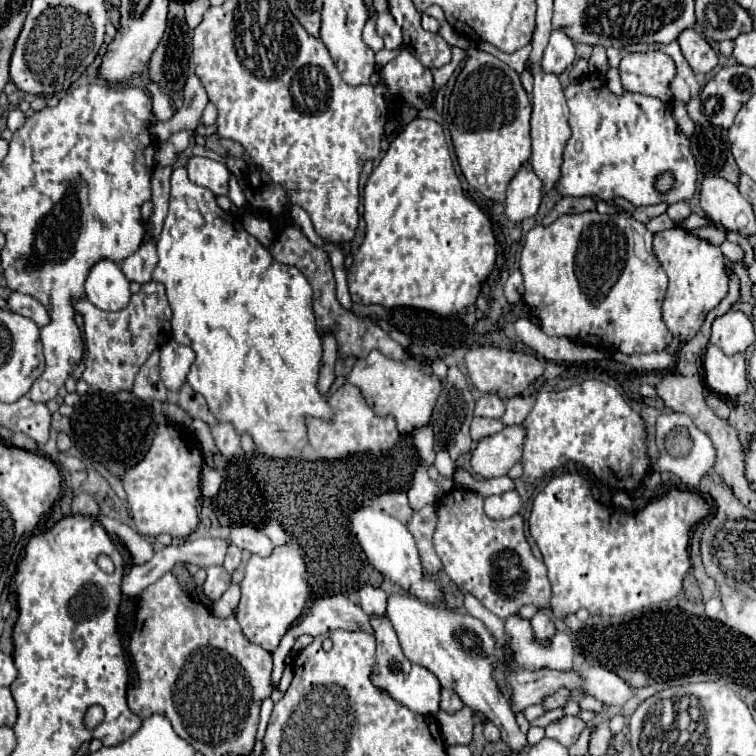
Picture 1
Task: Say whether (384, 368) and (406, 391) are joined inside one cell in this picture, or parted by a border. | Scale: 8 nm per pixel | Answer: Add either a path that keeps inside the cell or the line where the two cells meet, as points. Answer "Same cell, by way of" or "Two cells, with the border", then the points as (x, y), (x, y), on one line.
Same cell, by way of (398, 377)

